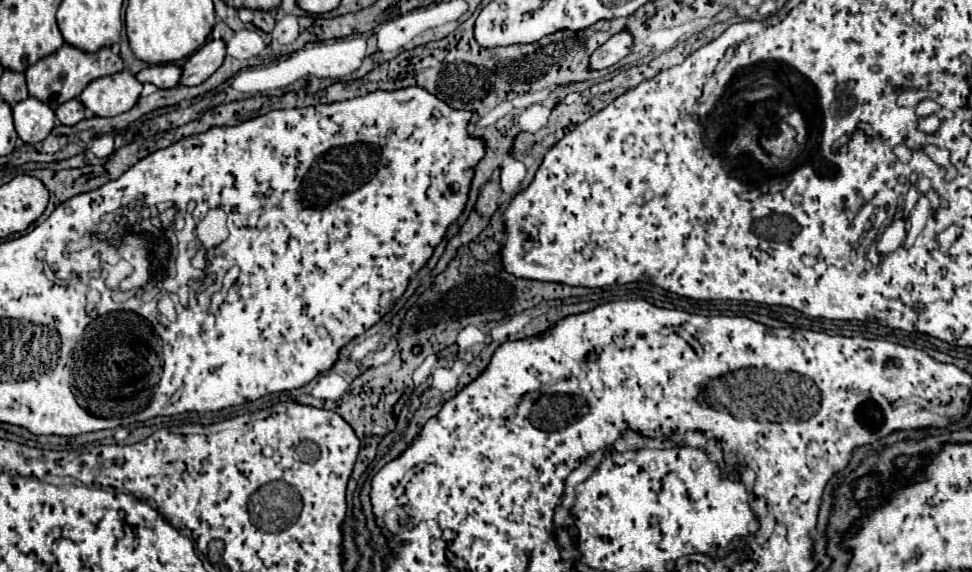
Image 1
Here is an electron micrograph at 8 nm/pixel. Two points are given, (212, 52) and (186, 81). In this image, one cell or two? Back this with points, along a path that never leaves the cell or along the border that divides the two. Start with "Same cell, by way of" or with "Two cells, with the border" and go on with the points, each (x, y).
Same cell, by way of (185, 75)

